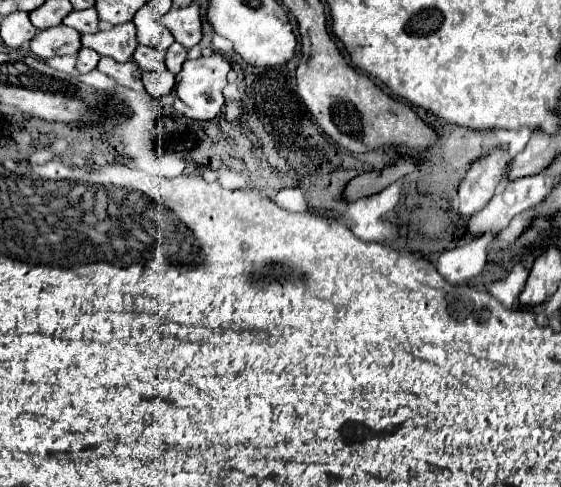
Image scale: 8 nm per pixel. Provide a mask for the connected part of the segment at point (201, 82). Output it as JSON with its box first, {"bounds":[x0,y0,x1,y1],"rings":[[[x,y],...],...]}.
{"bounds":[175,53,231,119],"rings":[[[213,53],[209,57],[199,57],[195,61],[185,61],[183,69],[177,75],[177,85],[175,85],[175,111],[189,117],[189,119],[213,119],[219,115],[225,99],[223,99],[223,87],[227,85],[227,73],[231,71],[229,61],[219,55]]]}

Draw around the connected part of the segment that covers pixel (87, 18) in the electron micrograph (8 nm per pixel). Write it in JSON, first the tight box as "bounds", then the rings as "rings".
{"bounds":[63,9,97,33],"rings":[[[85,9],[85,11],[71,11],[65,19],[63,25],[77,29],[79,33],[95,33],[97,31],[97,11],[95,9]]]}

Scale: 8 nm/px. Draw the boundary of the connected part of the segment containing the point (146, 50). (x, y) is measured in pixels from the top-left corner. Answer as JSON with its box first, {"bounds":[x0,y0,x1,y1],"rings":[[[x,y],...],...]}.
{"bounds":[133,45,165,71],"rings":[[[139,45],[135,49],[133,59],[141,71],[163,71],[165,69],[165,55],[153,47]]]}

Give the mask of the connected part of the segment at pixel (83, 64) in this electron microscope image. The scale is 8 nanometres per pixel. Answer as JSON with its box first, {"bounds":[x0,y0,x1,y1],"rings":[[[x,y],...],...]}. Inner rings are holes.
{"bounds":[77,49,99,73],"rings":[[[81,49],[79,51],[79,55],[77,55],[77,71],[79,73],[89,73],[89,71],[93,71],[95,67],[97,67],[97,63],[99,63],[99,55],[97,53],[93,53],[93,49]]]}

